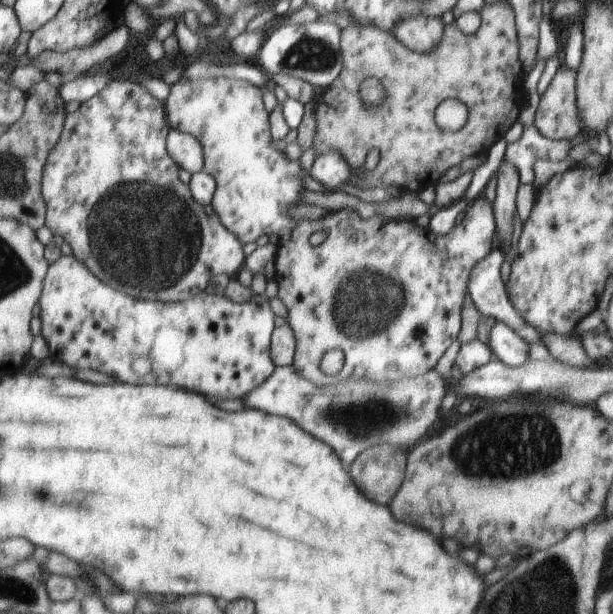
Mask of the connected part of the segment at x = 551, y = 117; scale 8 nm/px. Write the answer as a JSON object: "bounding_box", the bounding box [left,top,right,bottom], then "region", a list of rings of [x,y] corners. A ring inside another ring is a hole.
{"bounding_box":[535,63,581,140],"region":[[[563,63],[540,97],[535,113],[535,127],[543,137],[572,140],[581,131],[577,77],[578,73]]]}

